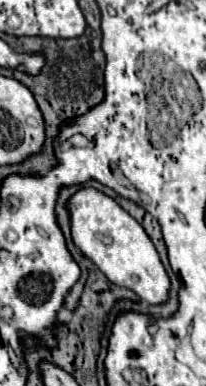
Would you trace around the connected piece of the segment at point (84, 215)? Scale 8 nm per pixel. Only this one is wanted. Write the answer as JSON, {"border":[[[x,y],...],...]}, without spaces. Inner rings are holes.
{"border":[[[83,188],[71,198],[71,234],[75,246],[93,260],[99,270],[117,286],[133,290],[149,304],[163,304],[169,298],[171,280],[159,258],[159,252],[143,226],[131,218],[113,198],[95,190]]]}

